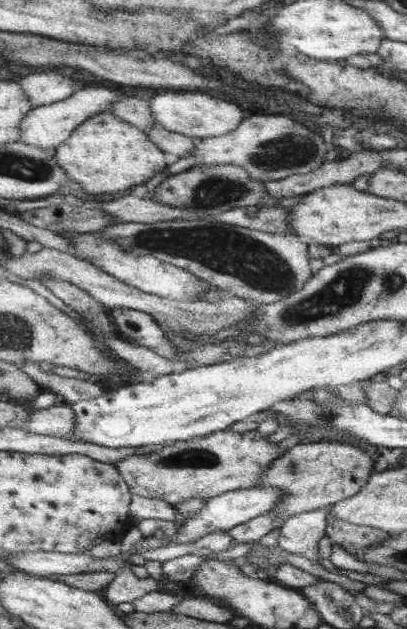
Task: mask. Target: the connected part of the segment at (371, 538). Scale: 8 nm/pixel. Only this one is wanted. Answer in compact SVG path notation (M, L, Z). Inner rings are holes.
M332 506L327 515L327 537L332 544L340 545L344 550L356 557L372 544L380 544L384 539L389 539L390 534L384 530L361 526L355 523L347 522L333 514Z

